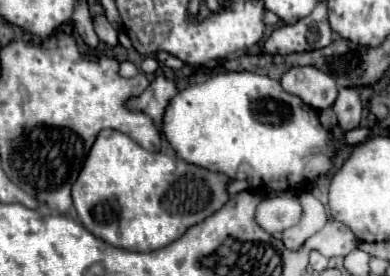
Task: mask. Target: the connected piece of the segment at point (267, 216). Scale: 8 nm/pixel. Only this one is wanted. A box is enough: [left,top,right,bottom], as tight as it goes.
[255,195,301,235]

